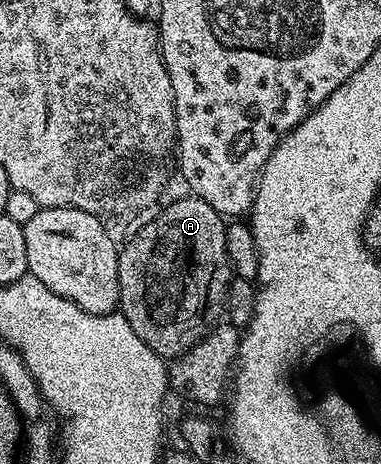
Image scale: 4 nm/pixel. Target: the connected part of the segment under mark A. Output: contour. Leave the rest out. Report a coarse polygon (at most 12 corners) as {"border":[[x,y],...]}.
{"border":[[197,196],[119,249],[119,311],[175,358],[201,339],[225,217]]}

